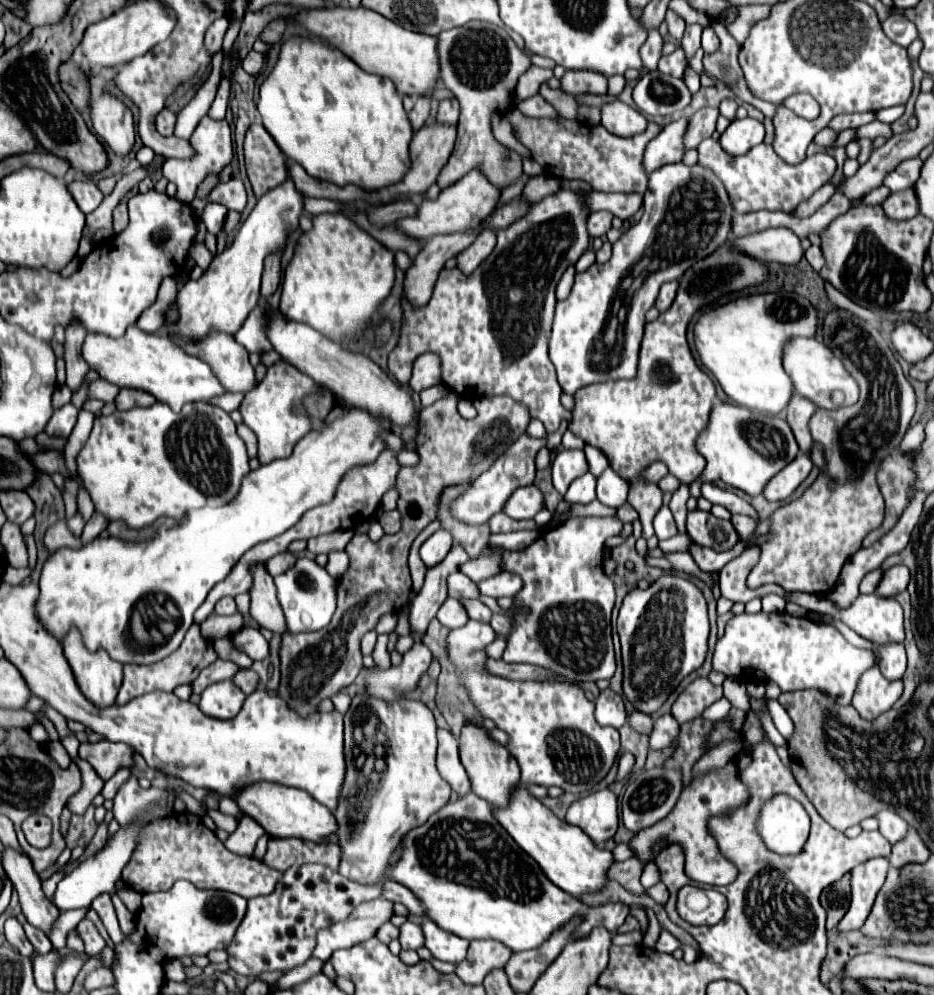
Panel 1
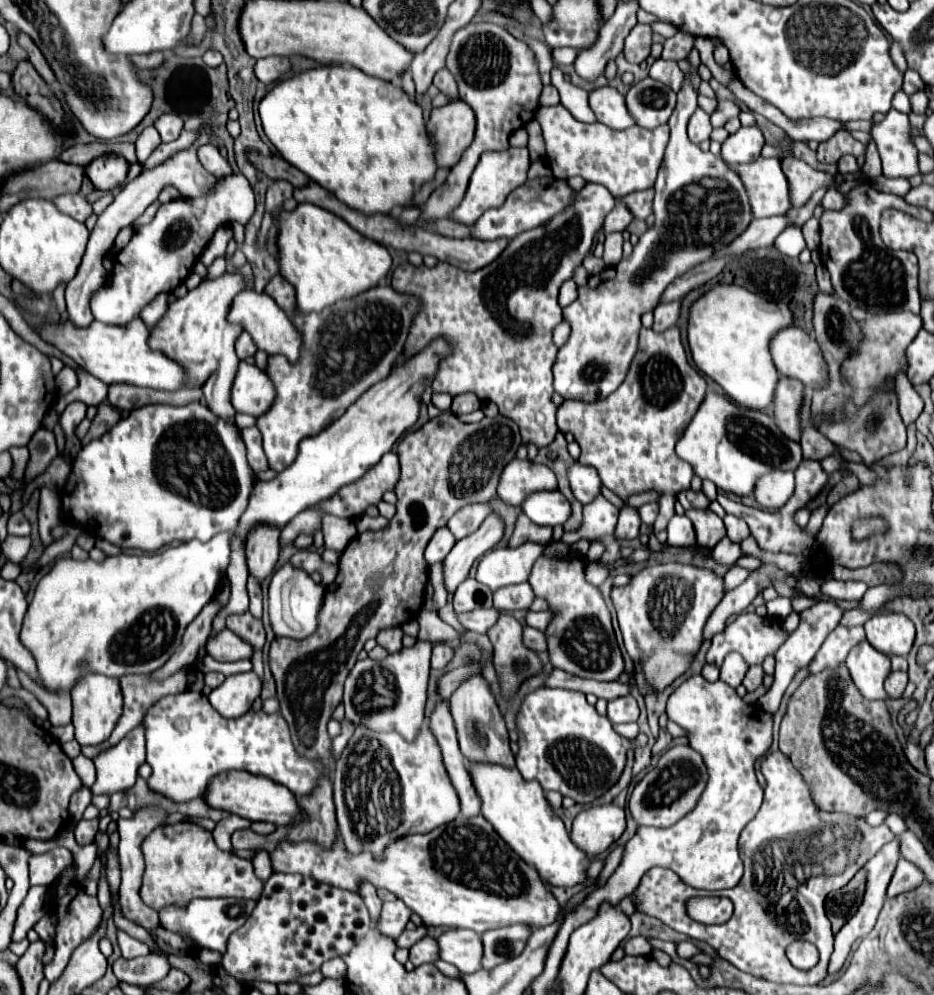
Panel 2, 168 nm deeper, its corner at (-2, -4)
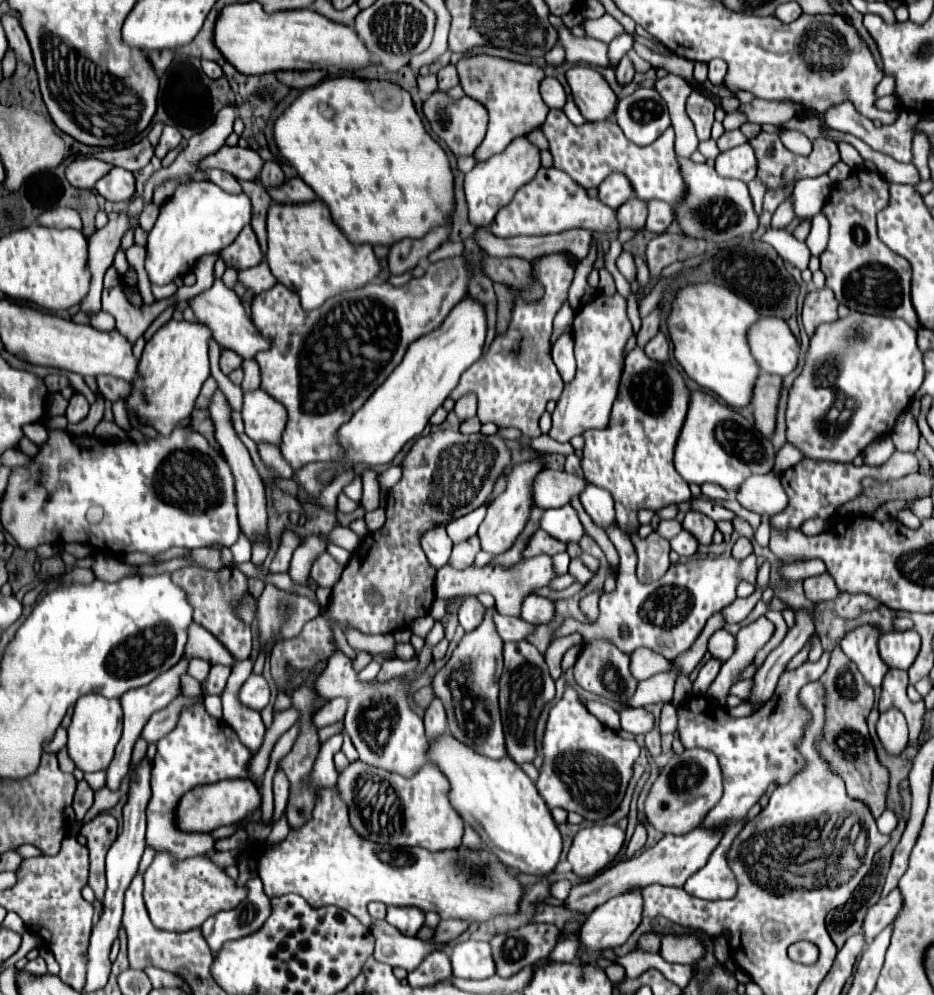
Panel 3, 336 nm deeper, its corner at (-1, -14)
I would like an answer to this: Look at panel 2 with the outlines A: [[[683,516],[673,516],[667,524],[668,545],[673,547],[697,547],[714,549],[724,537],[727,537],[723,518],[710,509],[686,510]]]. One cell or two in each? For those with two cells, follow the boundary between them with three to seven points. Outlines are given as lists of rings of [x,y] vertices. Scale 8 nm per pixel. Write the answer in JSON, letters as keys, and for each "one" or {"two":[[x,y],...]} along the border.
{"A":{"two":[[685,514],[691,521],[696,544]]}}

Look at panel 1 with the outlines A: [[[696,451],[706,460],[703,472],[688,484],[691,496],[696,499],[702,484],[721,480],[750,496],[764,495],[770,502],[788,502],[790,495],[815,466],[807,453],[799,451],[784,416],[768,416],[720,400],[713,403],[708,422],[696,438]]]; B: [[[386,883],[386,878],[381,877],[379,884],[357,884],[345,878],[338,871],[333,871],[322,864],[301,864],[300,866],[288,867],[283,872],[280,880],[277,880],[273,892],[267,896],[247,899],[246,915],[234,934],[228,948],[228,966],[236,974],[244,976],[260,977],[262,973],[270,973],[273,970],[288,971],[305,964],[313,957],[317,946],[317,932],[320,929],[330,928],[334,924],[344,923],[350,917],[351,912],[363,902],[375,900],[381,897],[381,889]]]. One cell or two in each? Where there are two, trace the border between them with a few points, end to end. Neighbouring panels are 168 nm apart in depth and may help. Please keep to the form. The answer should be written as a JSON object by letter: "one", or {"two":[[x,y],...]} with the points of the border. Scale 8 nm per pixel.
{"A":{"two":[[799,451],[794,459],[767,482],[762,490],[763,494]]},"B":"one"}

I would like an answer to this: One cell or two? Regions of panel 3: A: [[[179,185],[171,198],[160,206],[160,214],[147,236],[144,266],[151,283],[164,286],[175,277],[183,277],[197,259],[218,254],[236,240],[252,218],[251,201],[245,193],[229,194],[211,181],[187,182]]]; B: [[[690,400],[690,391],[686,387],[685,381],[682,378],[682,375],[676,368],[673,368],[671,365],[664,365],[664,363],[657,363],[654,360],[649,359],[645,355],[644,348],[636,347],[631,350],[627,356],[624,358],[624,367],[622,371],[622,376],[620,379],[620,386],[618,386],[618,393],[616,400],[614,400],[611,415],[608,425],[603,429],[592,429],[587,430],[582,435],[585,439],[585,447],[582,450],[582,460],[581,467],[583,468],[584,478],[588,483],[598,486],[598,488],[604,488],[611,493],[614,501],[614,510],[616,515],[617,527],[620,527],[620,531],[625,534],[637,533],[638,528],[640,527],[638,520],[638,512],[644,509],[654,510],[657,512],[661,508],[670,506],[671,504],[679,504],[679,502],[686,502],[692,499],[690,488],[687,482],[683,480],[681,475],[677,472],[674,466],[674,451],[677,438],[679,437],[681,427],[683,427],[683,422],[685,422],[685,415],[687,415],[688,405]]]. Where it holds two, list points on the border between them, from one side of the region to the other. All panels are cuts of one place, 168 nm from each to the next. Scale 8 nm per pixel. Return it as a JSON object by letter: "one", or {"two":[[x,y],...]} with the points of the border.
{"A":"one","B":"one"}

